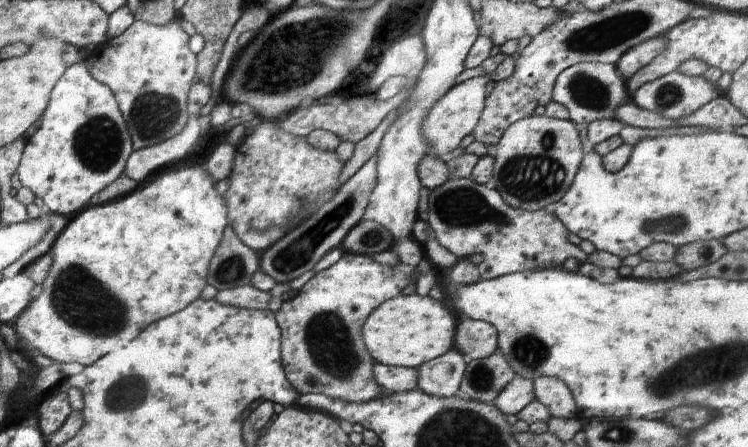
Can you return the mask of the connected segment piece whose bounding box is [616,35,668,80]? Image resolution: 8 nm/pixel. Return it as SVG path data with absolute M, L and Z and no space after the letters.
M663 35L656 36L633 46L616 63L618 70L622 73L622 77L628 80L637 70L652 62L658 54L662 54L666 50L666 46L668 44L666 44Z

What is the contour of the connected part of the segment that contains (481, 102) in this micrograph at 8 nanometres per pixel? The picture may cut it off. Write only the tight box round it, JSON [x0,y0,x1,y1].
[422,75,491,158]

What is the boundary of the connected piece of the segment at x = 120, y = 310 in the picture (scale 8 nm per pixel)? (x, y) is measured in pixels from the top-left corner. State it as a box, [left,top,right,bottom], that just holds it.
[13,165,229,366]

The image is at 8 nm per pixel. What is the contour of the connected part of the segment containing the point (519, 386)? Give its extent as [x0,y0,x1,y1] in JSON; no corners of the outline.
[493,375,534,414]

